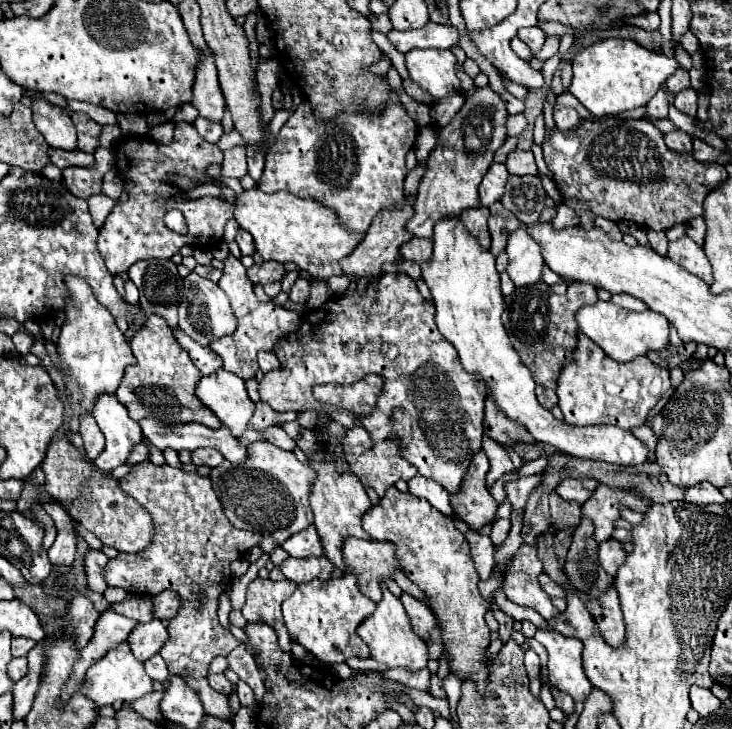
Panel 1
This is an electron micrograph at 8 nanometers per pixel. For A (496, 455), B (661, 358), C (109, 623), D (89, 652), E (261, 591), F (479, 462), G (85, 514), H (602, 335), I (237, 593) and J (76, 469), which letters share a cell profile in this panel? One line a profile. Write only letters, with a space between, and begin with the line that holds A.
A
B
C D
E
F
G J
H
I

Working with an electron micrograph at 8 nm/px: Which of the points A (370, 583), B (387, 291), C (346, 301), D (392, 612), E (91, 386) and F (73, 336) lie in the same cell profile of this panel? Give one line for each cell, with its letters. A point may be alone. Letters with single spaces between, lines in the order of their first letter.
A
B C
D
E F

